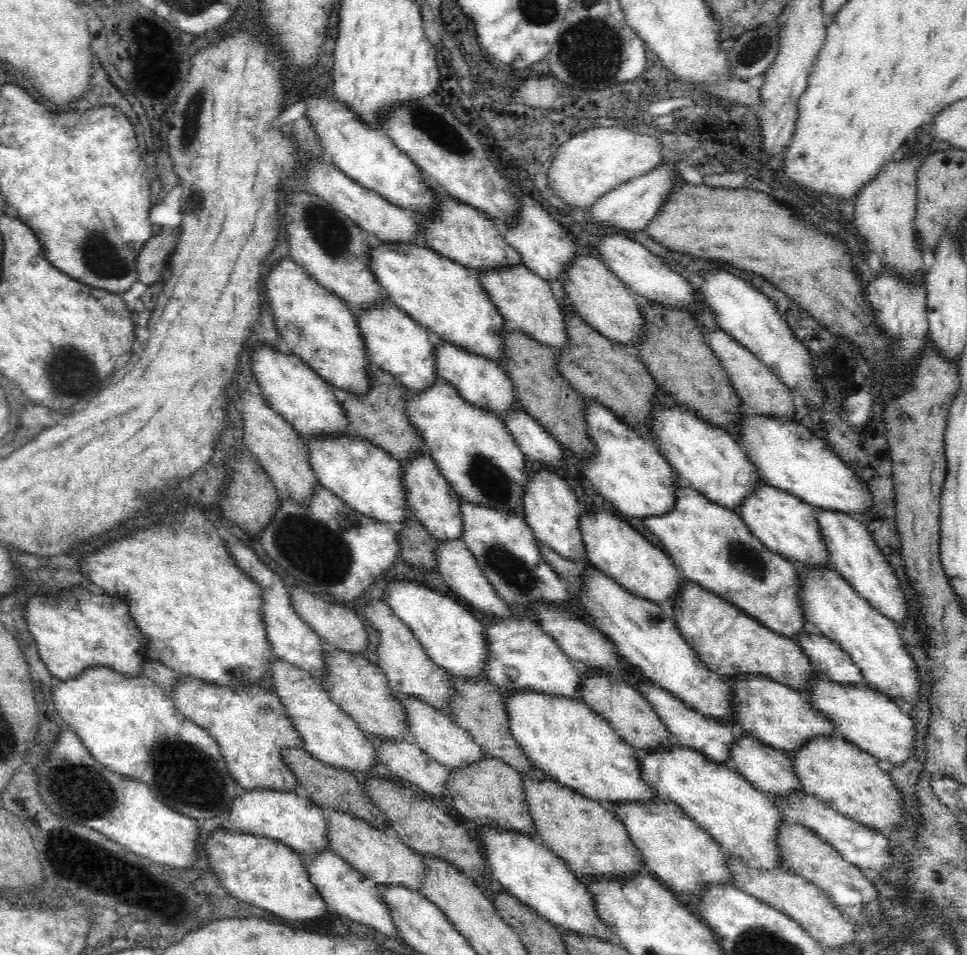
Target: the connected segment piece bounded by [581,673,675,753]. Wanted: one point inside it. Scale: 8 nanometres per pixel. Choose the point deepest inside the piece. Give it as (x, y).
(627, 712)

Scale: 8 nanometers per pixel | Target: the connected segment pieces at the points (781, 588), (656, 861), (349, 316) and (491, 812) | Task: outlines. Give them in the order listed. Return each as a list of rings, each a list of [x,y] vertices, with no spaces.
[[[680,484],[675,492],[674,508],[662,516],[652,515],[644,519],[642,524],[643,527],[650,529],[654,536],[658,536],[664,545],[664,553],[682,570],[685,580],[702,586],[706,591],[716,593],[764,627],[780,633],[782,637],[797,641],[802,633],[813,630],[805,619],[805,612],[799,600],[798,588],[801,588],[802,582],[797,578],[799,572],[795,570],[794,563],[766,548],[760,539],[750,533],[738,512],[706,499],[696,489],[686,488]]]
[[[664,798],[654,800],[651,803],[620,803],[610,806],[611,811],[626,827],[631,842],[637,847],[643,862],[650,873],[666,885],[672,892],[676,891],[686,896],[699,895],[700,885],[730,884],[733,876],[727,866],[728,855],[703,828],[698,826],[676,803]]]
[[[282,260],[266,276],[266,298],[276,318],[281,338],[318,376],[339,393],[365,395],[370,392],[371,363],[365,342],[357,324],[355,312],[334,293],[318,284],[303,267],[290,260]]]
[[[486,758],[477,763],[466,764],[462,768],[454,768],[450,772],[448,790],[454,808],[466,816],[468,820],[490,820],[491,827],[502,828],[504,831],[520,831],[537,838],[537,828],[529,814],[525,802],[524,784],[521,775],[500,759]]]

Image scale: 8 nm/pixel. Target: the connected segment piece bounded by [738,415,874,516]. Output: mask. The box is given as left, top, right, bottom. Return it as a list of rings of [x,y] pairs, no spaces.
[[[750,415],[742,418],[738,432],[740,432],[739,446],[753,462],[766,485],[800,497],[815,509],[830,509],[830,511],[840,511],[850,516],[866,515],[874,509],[872,493],[865,487],[865,484],[856,477],[851,468],[842,462],[839,456],[828,450],[827,444],[824,444],[820,438],[816,438],[808,428],[794,421],[780,420],[777,416]]]

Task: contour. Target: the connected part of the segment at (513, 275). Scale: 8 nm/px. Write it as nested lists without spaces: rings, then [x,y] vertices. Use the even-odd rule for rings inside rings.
[[[518,265],[502,269],[494,268],[492,272],[486,272],[484,276],[480,276],[480,282],[509,327],[554,349],[554,352],[566,348],[569,336],[565,328],[563,306],[558,303],[548,281],[534,274],[525,265]]]

